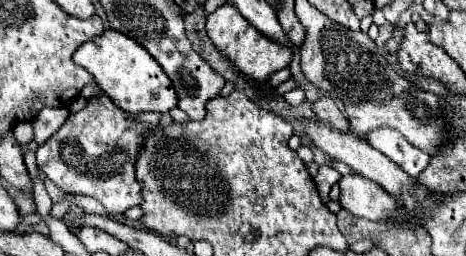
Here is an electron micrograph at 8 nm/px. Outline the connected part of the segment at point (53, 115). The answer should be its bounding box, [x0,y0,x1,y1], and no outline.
[32,107,70,145]

